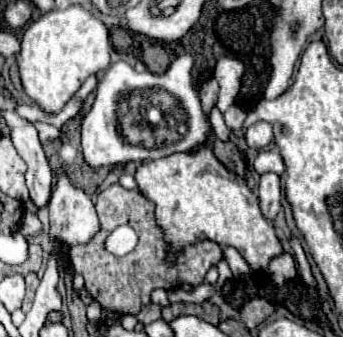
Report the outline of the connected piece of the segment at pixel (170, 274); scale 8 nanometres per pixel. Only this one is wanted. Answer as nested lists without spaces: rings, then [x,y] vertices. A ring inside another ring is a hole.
[[[111,185],[109,189],[99,193],[95,207],[101,221],[101,229],[89,243],[71,247],[69,263],[73,273],[81,273],[85,277],[85,287],[105,309],[137,315],[139,309],[149,303],[149,295],[153,289],[175,289],[181,283],[191,283],[197,287],[205,279],[209,267],[223,257],[223,251],[217,243],[203,239],[181,247],[177,251],[175,261],[169,261],[171,247],[163,239],[163,229],[159,227],[159,223],[155,223],[155,203],[151,203],[139,191],[127,191],[121,185]],[[119,225],[131,225],[139,235],[137,247],[123,257],[115,257],[103,249],[103,239]]]

